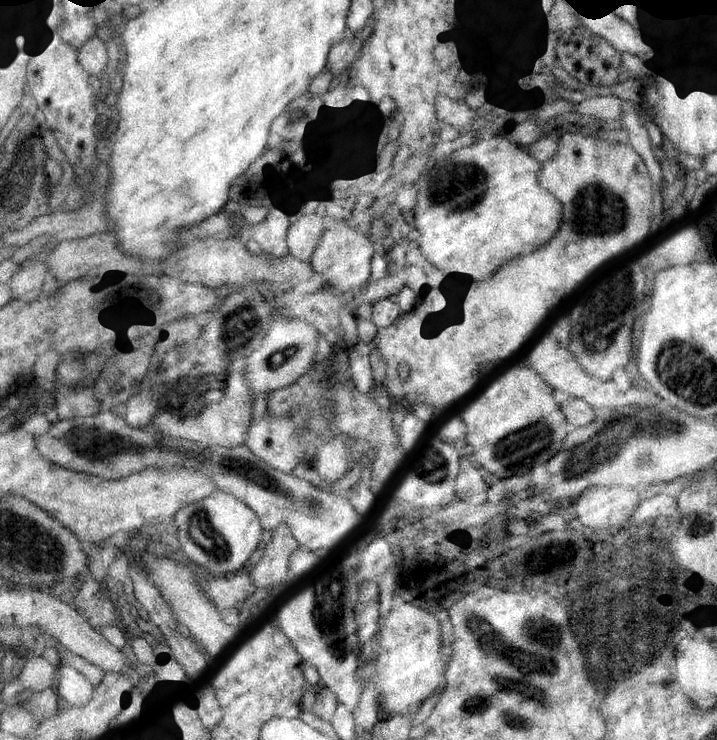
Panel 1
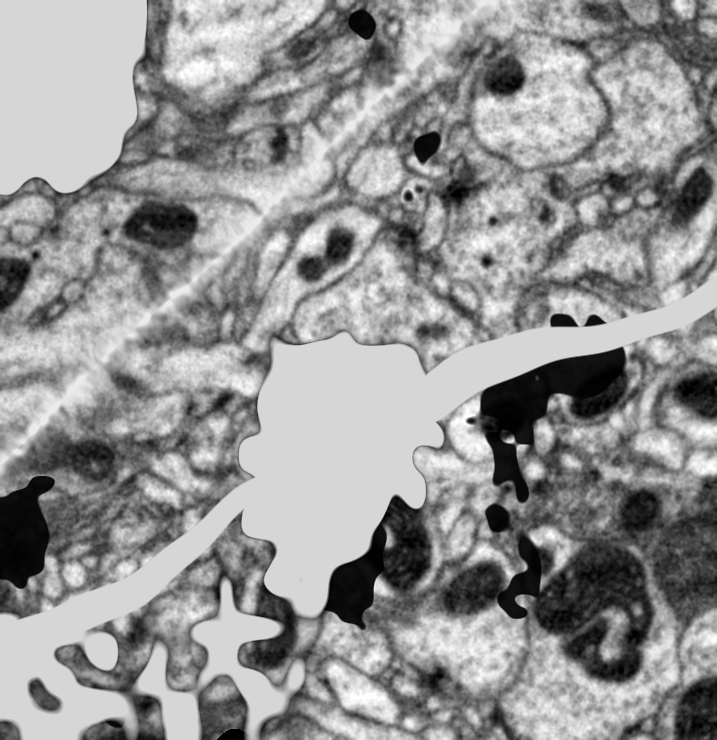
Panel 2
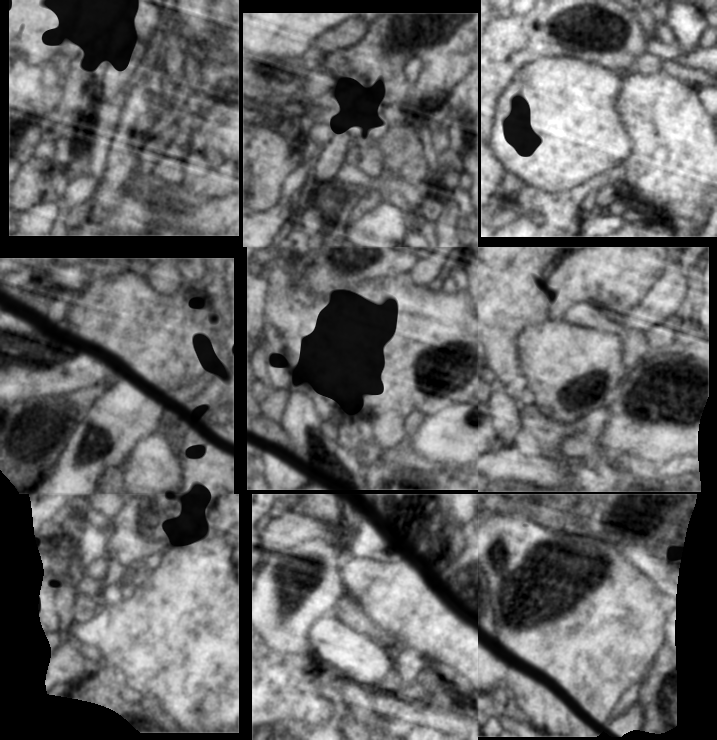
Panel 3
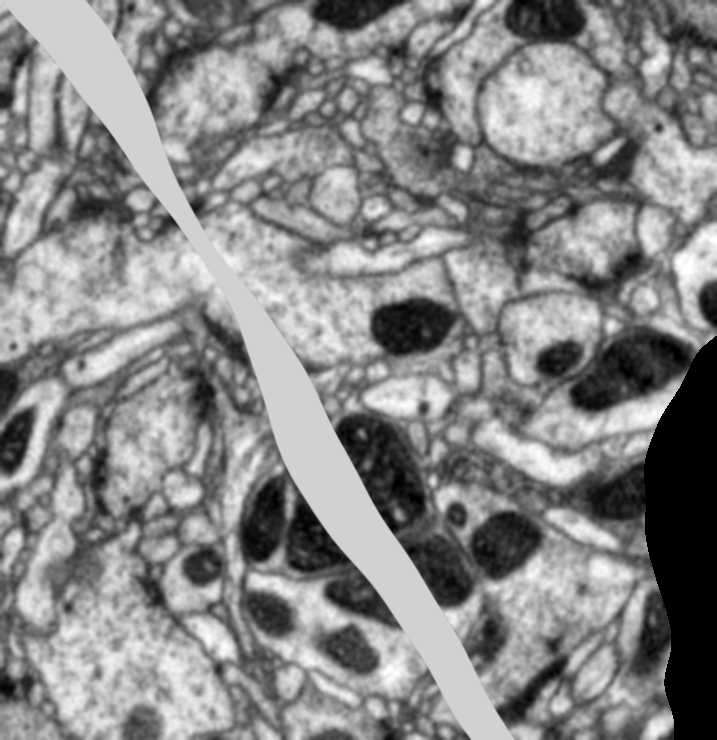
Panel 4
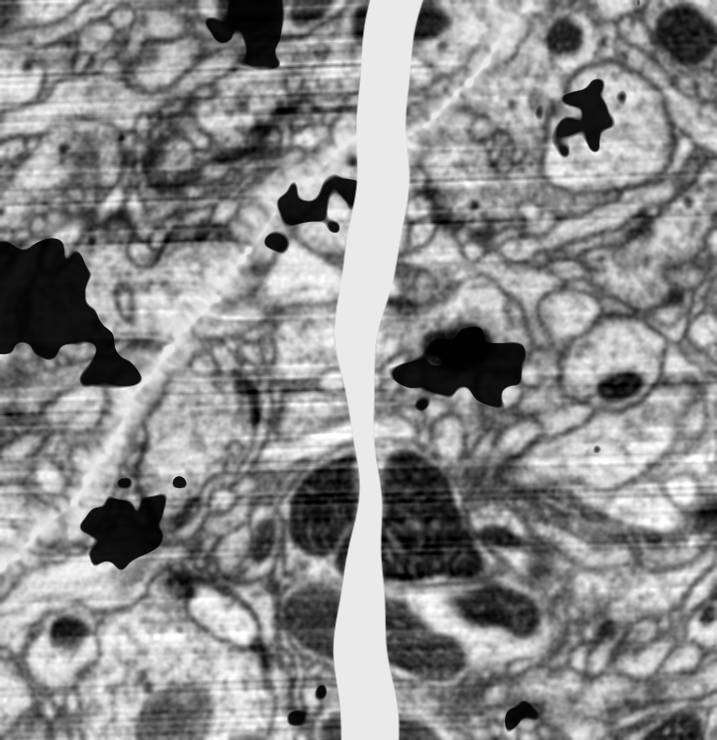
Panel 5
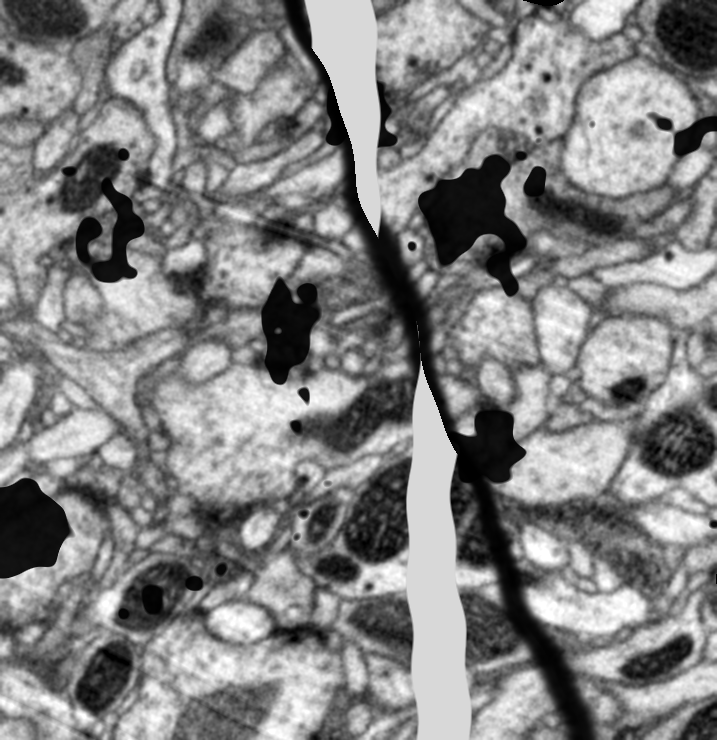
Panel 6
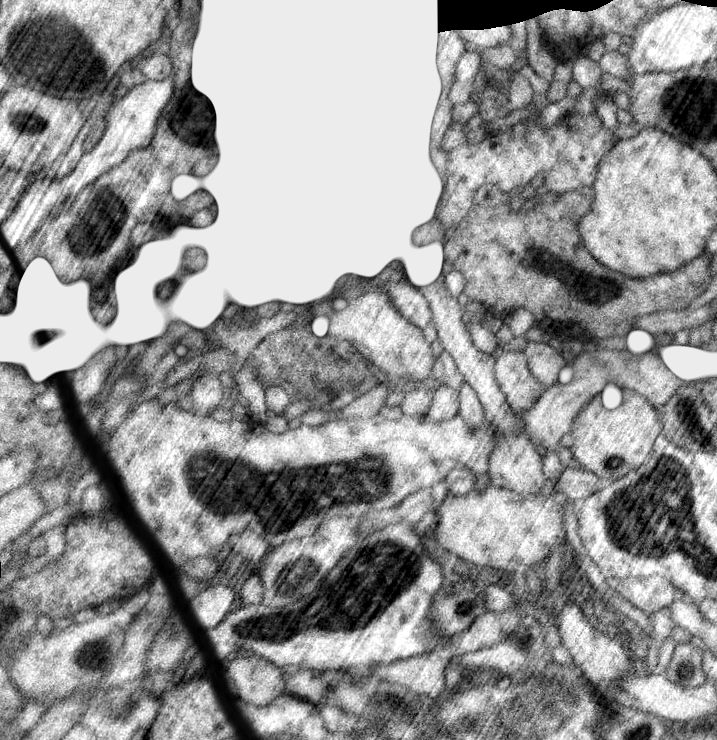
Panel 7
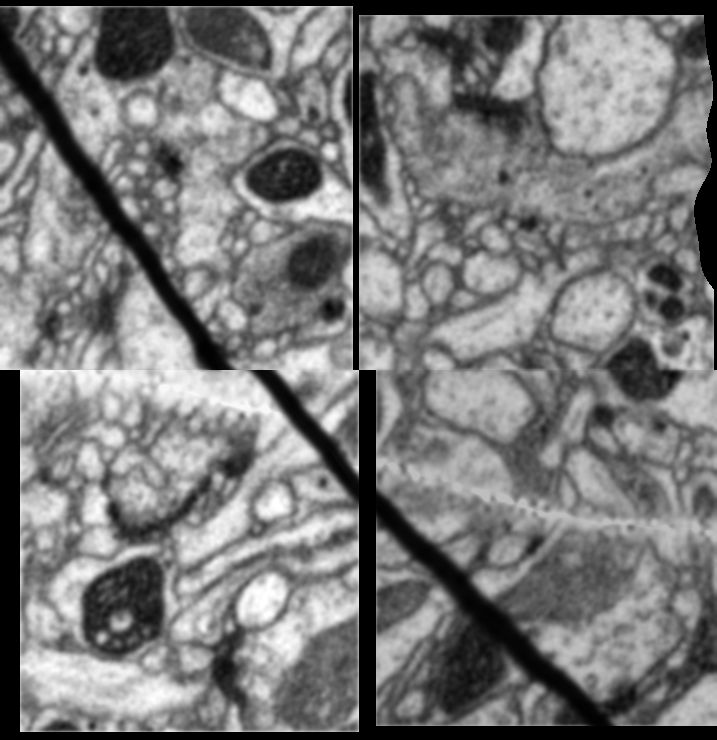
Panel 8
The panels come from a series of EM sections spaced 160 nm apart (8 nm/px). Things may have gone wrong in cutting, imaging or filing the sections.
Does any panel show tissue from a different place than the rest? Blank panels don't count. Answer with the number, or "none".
none

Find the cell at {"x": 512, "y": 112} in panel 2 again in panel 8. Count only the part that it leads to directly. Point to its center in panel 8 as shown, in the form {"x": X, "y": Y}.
{"x": 607, "y": 82}

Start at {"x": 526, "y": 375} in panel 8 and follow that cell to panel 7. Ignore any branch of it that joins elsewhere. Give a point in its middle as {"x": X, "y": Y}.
{"x": 515, "y": 465}

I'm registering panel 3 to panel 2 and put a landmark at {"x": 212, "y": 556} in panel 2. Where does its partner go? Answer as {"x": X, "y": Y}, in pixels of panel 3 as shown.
{"x": 215, "y": 531}

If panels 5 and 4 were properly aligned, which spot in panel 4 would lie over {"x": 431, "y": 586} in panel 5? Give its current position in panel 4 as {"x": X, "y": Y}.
{"x": 358, "y": 586}

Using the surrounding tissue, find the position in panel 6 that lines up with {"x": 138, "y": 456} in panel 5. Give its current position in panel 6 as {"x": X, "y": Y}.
{"x": 181, "y": 471}

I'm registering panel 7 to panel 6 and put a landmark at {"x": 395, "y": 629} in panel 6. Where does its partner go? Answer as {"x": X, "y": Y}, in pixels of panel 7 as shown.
{"x": 358, "y": 703}

